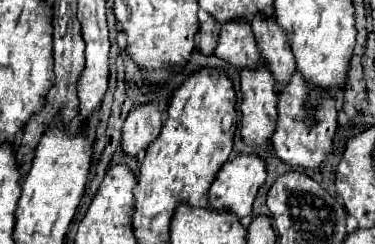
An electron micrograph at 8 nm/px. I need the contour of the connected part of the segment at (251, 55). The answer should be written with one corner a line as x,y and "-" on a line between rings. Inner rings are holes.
235,20
223,24
215,56
223,58
237,70
255,70
259,62
259,50
249,22

